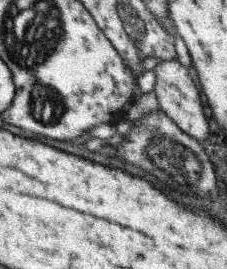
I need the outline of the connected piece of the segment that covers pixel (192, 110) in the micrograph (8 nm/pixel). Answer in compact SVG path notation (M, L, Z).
M176 59L160 60L153 68L154 95L156 95L159 111L162 111L168 119L171 119L181 132L194 139L206 139L208 136L208 123L202 113L201 103L198 97L198 89L194 85L188 69Z

